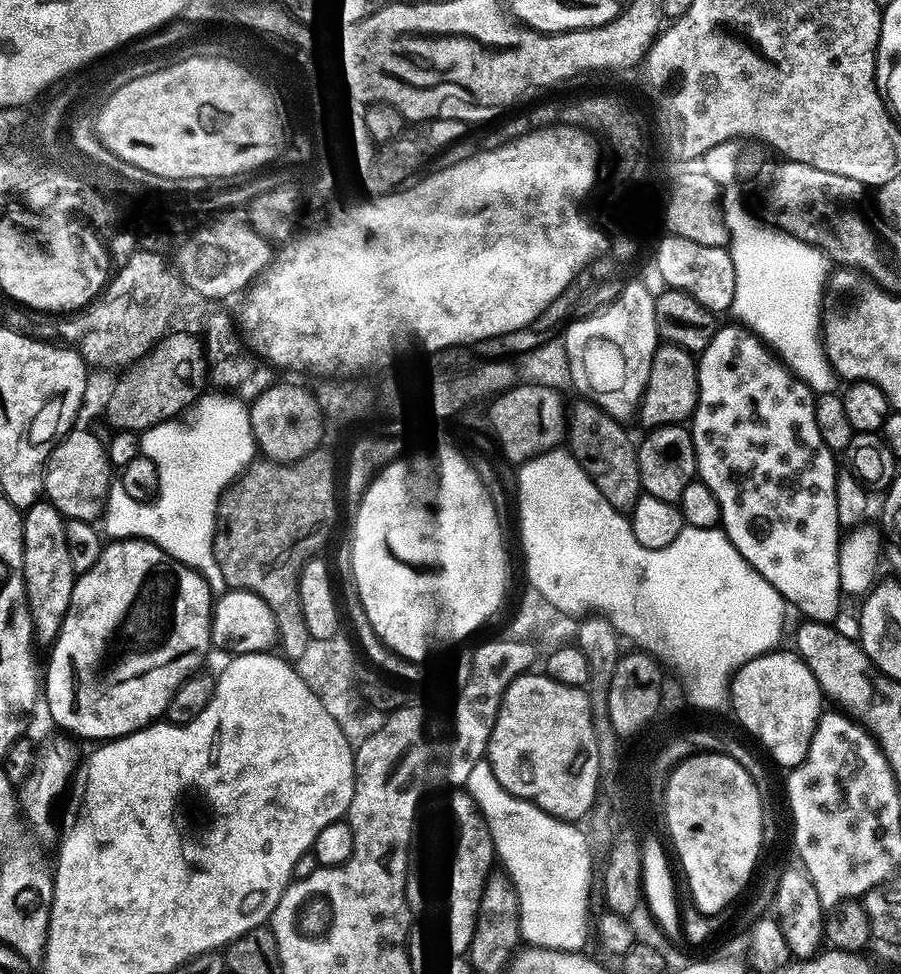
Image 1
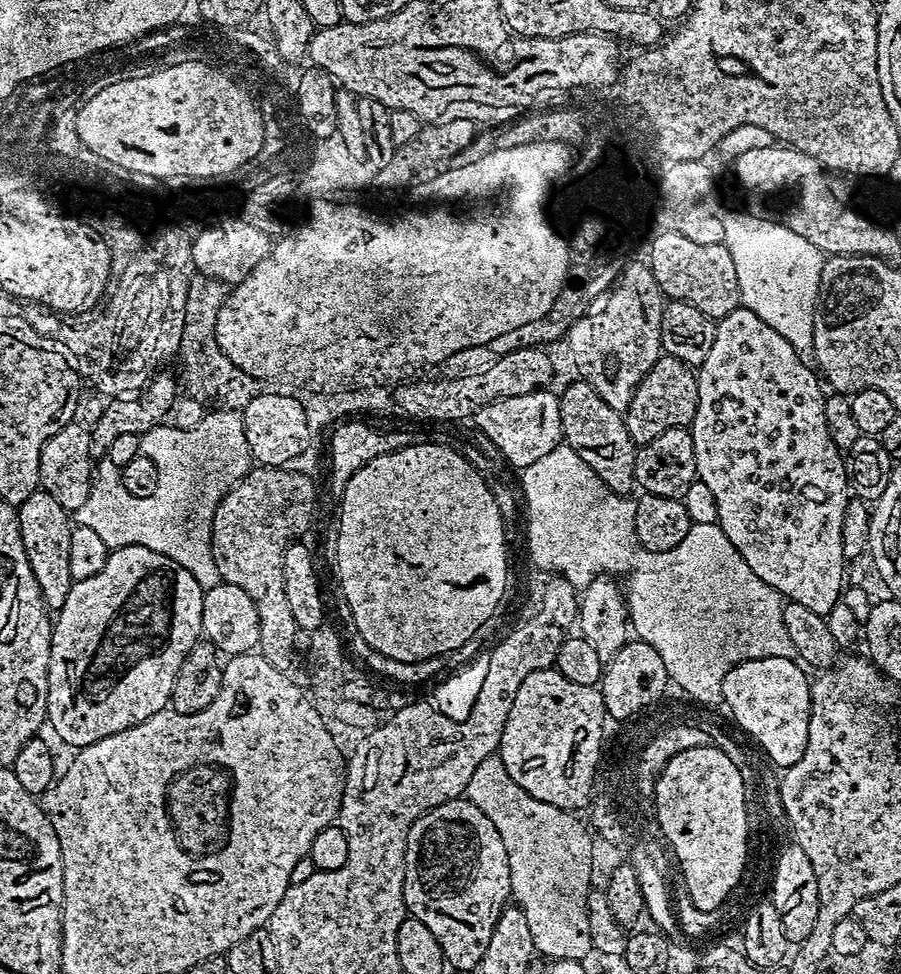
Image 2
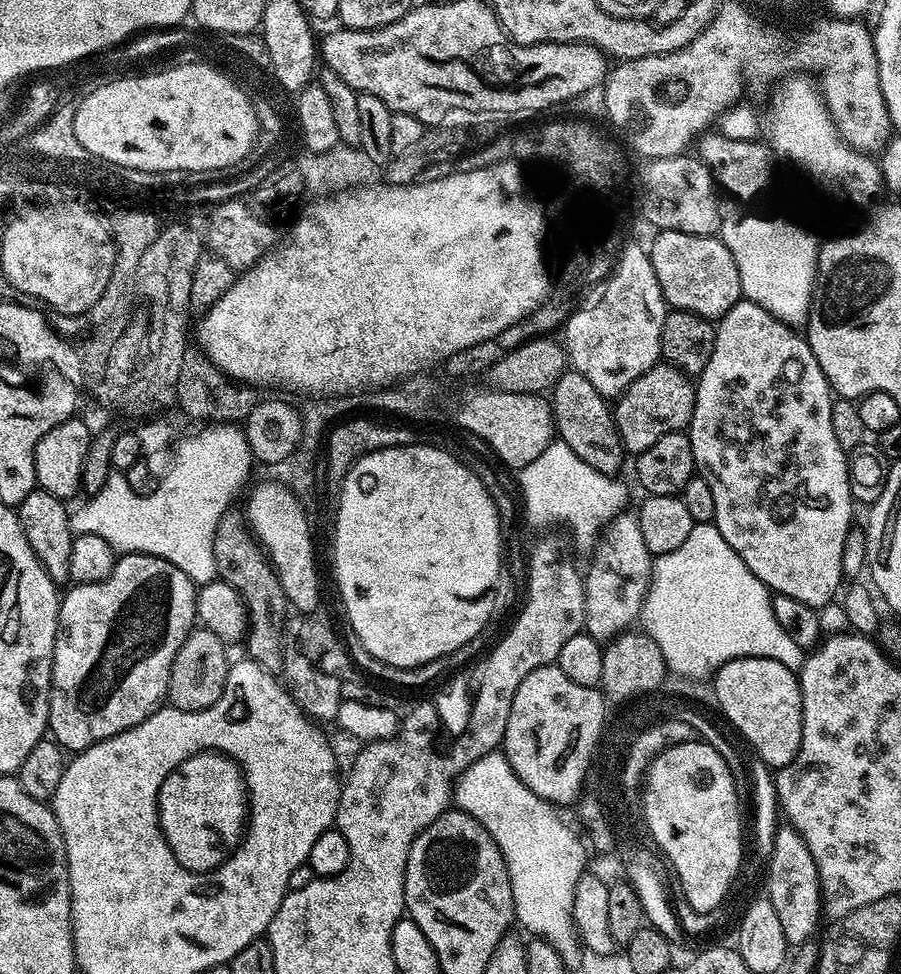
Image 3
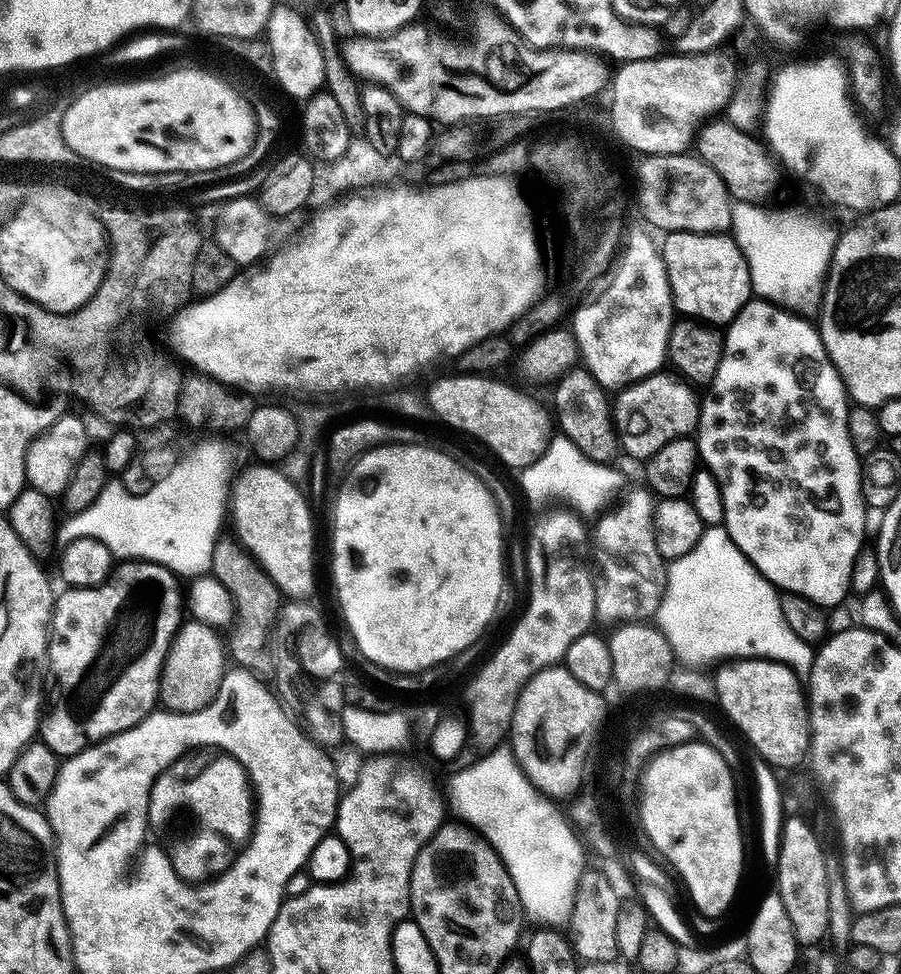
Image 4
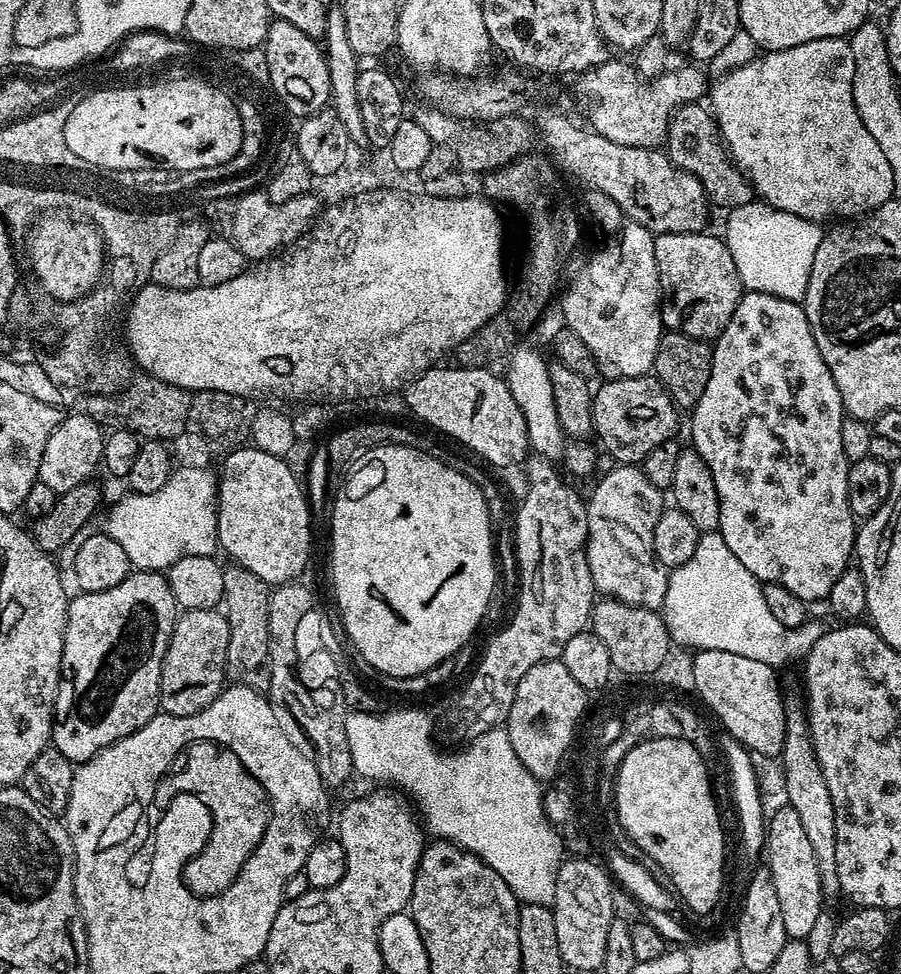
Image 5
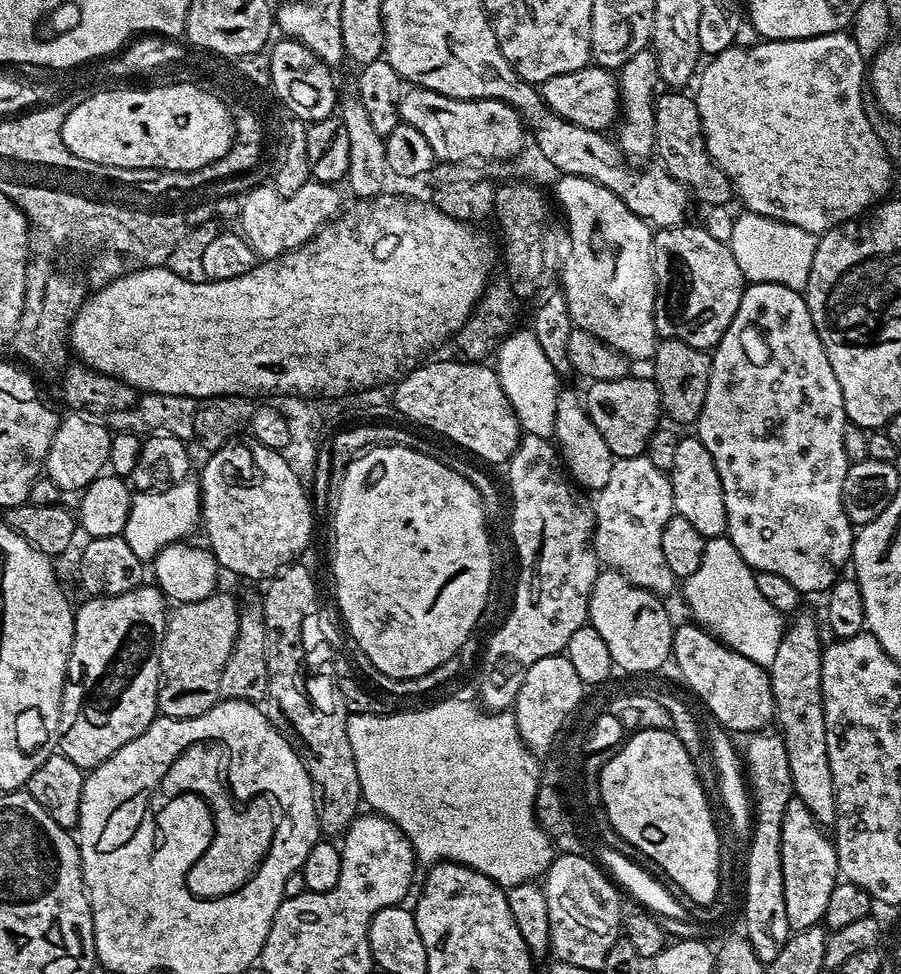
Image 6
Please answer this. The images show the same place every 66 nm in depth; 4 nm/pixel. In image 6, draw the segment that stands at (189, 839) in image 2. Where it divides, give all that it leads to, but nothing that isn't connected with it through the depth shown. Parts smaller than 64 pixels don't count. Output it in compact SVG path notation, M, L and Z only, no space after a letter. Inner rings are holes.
M201 742L188 745L181 756L174 758L170 770L166 770L166 774L160 779L159 791L165 792L165 797L171 798L180 793L192 793L202 797L208 803L209 810L212 811L212 840L206 846L205 852L190 866L189 873L185 876L190 894L196 895L199 900L210 900L217 894L227 894L233 890L239 890L245 880L248 880L255 872L261 858L266 854L266 850L272 846L272 835L276 829L278 812L274 807L272 797L266 794L266 790L253 789L247 794L239 794L237 798L228 778L229 770L228 749L215 742Z

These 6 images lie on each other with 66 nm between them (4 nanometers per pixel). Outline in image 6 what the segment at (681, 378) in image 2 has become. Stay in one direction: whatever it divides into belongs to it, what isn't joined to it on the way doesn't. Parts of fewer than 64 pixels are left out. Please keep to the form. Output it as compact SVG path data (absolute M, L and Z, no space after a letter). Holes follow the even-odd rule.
M629 374L617 380L594 380L587 385L586 409L602 438L616 458L634 458L643 456L648 451L648 443L657 428L662 424L662 409L660 406L660 391L656 388L656 381L651 378L643 380L640 376Z

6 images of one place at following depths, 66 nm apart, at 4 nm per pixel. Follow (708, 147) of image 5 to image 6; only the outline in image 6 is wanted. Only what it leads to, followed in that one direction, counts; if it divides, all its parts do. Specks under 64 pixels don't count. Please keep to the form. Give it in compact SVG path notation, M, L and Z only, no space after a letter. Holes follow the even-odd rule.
M664 90L655 97L655 155L660 155L659 163L662 167L678 182L685 184L695 199L697 196L704 204L724 204L728 199L733 199L732 183L708 153L695 99L691 95L683 96L684 94L680 90Z

